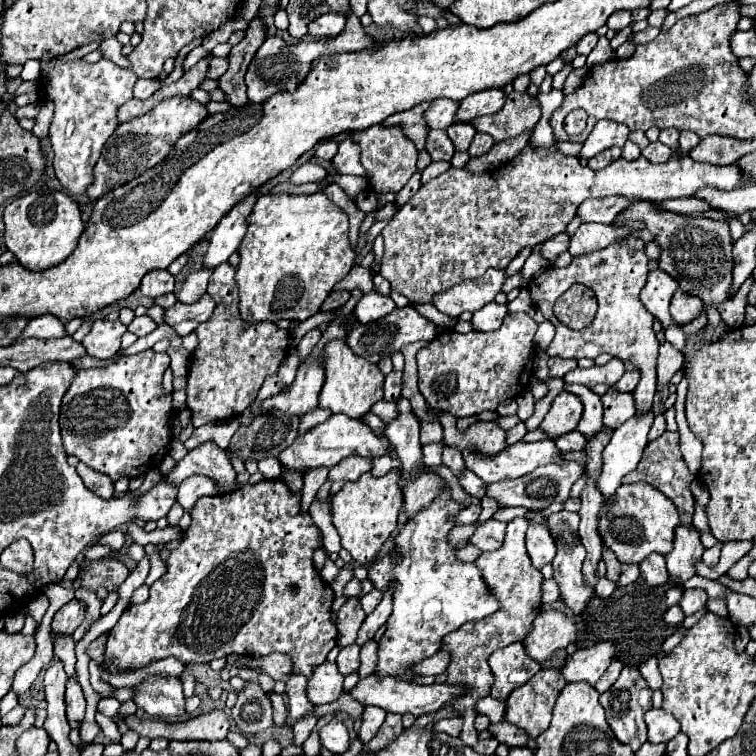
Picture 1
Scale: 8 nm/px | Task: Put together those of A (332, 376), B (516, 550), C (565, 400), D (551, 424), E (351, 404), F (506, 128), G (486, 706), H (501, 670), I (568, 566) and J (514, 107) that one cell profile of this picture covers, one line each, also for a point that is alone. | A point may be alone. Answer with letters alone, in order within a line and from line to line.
A E
B
C D
F J
G
H
I

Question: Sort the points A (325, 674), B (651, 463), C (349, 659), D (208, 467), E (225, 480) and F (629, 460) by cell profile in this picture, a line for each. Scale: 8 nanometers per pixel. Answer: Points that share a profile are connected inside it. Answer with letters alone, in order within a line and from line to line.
A
B
C
D E
F

